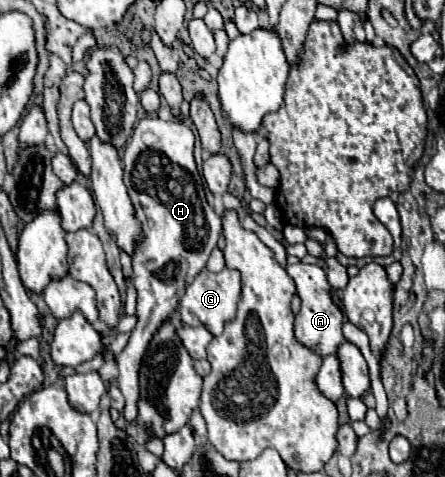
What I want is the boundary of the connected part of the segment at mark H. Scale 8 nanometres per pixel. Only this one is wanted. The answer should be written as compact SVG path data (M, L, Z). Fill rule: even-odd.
M146 116L136 126L132 140L124 150L124 184L138 222L142 224L142 244L138 244L138 252L132 256L134 286L138 290L138 324L132 330L126 348L116 358L120 368L118 386L126 398L122 412L126 422L138 420L138 370L152 334L174 314L180 300L178 292L184 292L186 282L192 282L206 266L222 232L222 220L210 208L204 186L200 186L202 176L194 162L194 140L196 138L184 124L178 124L176 130L176 124L170 128L170 122Z

